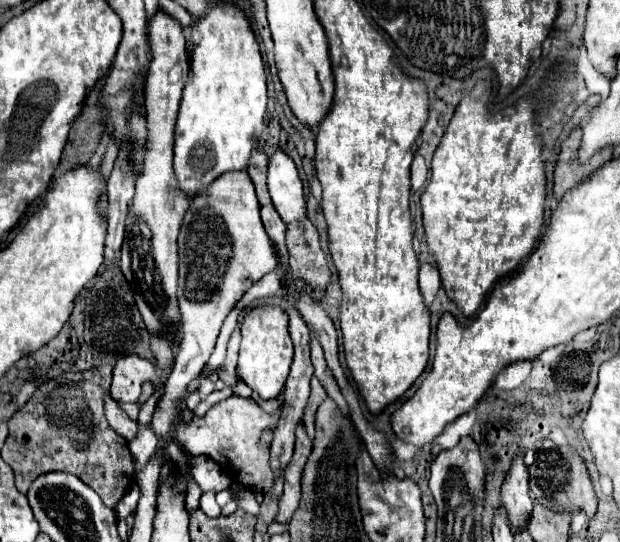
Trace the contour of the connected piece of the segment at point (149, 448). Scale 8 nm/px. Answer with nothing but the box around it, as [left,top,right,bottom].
[128,424,158,470]

